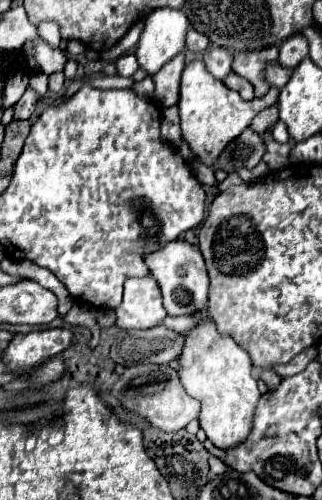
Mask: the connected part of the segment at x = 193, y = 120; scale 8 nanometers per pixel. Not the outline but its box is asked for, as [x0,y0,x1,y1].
[180,61,278,165]

